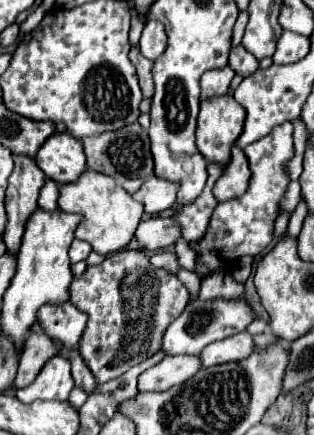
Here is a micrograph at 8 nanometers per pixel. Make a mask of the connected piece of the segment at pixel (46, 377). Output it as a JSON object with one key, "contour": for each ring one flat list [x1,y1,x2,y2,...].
{"contour":[[47,360,37,378,17,390,17,398,21,402,35,402,35,400,67,400,69,392,73,390,75,382,71,380,71,366,67,360]]}

